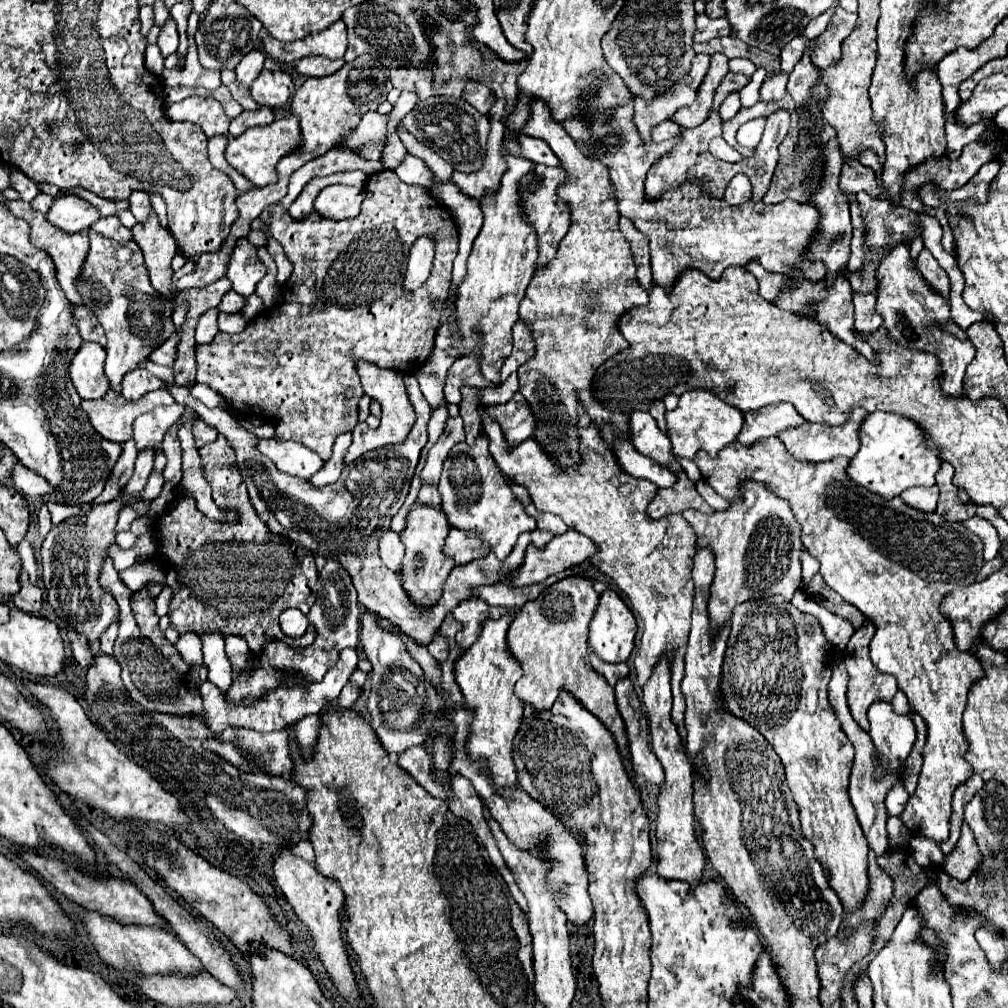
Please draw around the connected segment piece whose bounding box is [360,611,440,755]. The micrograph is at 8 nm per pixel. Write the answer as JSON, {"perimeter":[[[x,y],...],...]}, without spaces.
{"perimeter":[[[364,611],[360,617],[360,643],[366,659],[372,663],[372,687],[368,697],[368,713],[372,717],[370,725],[386,749],[386,753],[404,753],[414,745],[424,745],[424,741],[434,733],[440,713],[440,697],[430,681],[426,681],[420,665],[410,657],[404,641],[394,635],[394,631],[380,629],[378,615]]]}

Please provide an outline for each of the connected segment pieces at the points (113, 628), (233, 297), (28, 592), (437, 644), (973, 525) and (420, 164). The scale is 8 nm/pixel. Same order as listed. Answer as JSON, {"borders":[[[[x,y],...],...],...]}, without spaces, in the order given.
{"borders":[[[[110,625],[102,637],[100,637],[100,653],[102,655],[112,655],[112,647],[114,647],[114,639],[118,635],[118,625]]],[[[228,291],[226,297],[220,303],[220,311],[224,311],[224,313],[240,313],[244,305],[246,305],[246,297],[242,297],[242,295],[234,293],[234,291]]],[[[22,571],[22,575],[20,575],[20,585],[22,585],[22,589],[12,597],[14,607],[18,607],[26,613],[38,615],[42,611],[42,589],[30,583],[30,579],[26,577],[26,571]]],[[[436,633],[432,643],[428,645],[428,651],[432,653],[432,657],[436,661],[446,661],[448,659],[448,643],[446,643],[446,639],[440,633]]],[[[973,517],[962,522],[964,527],[969,531],[976,533],[982,539],[984,549],[984,561],[988,562],[992,560],[999,552],[1001,548],[1001,541],[998,537],[996,529],[992,524],[980,517]]],[[[408,155],[404,159],[404,163],[400,165],[400,169],[396,169],[396,175],[410,185],[422,185],[422,187],[430,190],[434,184],[434,176],[426,166],[426,163],[418,157]]]]}

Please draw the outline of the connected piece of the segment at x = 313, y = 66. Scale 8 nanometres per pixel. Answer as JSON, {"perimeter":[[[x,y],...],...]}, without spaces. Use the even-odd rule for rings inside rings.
{"perimeter":[[[310,55],[296,61],[296,69],[306,77],[326,77],[336,73],[344,63],[344,59],[326,59],[322,55]]]}

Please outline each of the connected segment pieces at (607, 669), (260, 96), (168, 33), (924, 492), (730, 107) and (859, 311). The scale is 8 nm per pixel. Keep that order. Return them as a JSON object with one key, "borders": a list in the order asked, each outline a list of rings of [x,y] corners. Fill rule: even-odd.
{"borders":[[[[594,653],[590,655],[590,665],[592,665],[592,669],[594,669],[596,673],[600,673],[610,685],[614,685],[614,683],[616,683],[618,679],[622,679],[622,677],[628,677],[628,673],[630,673],[630,669],[628,669],[626,663],[616,663],[616,665],[612,665],[612,663],[602,661],[602,659],[596,657]]],[[[262,71],[252,83],[252,97],[266,107],[284,107],[294,91],[292,77],[286,71]]],[[[168,17],[166,25],[160,31],[160,37],[157,39],[157,44],[162,49],[162,55],[168,57],[170,53],[174,53],[178,49],[178,31],[176,31],[176,23],[172,17]]],[[[914,487],[914,489],[906,489],[900,497],[914,509],[920,509],[920,511],[934,511],[936,507],[936,501],[938,501],[938,487]]],[[[728,95],[719,108],[719,114],[724,121],[733,118],[739,110],[739,103],[735,101],[735,98]],[[731,99],[732,101],[730,101]]],[[[854,293],[854,328],[862,335],[874,333],[882,325],[882,317],[876,313],[876,295]]]]}

